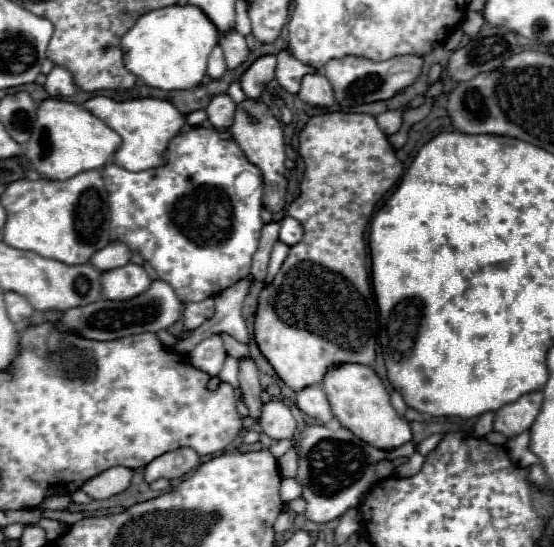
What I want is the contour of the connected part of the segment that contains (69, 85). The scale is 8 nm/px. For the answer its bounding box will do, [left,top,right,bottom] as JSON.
[45,67,77,97]

